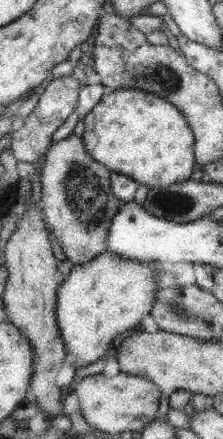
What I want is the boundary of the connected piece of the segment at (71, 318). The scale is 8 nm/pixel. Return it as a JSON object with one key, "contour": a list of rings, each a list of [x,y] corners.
{"contour":[[[107,251],[90,263],[72,266],[57,291],[57,326],[67,354],[75,355],[77,368],[99,361],[114,337],[129,330],[137,330],[140,321],[149,314],[155,300],[157,269],[151,263],[125,259]]]}

